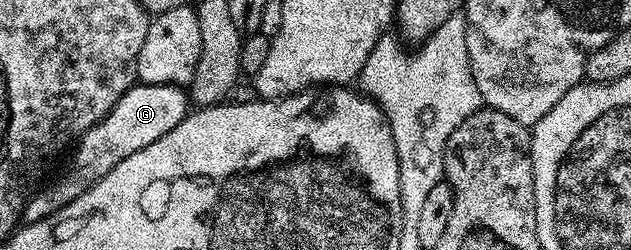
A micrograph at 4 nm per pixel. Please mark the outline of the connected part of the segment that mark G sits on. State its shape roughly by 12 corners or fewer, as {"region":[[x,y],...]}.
{"region":[[133,84],[75,142],[68,170],[33,192],[41,221],[122,159],[174,131],[181,86]]}

